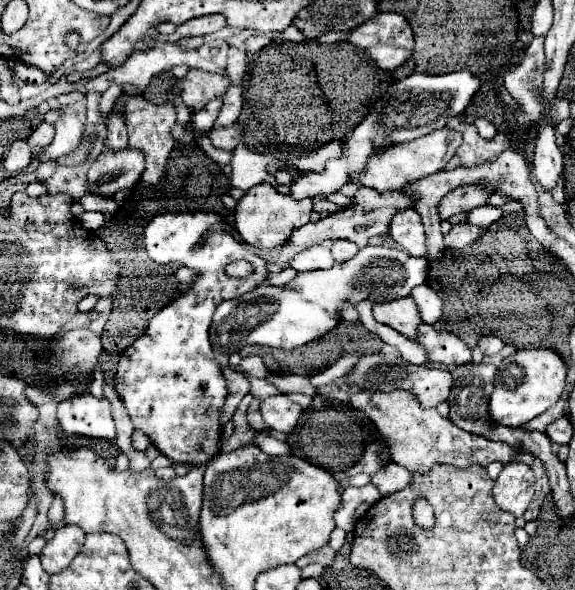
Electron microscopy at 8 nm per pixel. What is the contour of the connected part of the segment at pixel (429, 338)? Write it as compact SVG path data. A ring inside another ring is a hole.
M419 326L417 342L425 348L425 354L431 364L443 366L461 366L471 362L471 350L461 338L451 332L439 332L433 326Z

